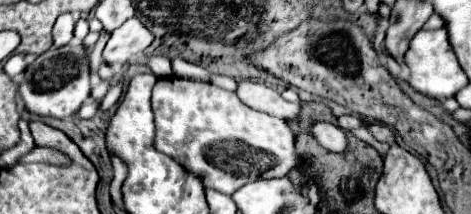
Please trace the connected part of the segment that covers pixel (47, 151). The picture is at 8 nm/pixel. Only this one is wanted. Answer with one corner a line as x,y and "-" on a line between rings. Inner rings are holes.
35,147
30,153
26,153
18,163
38,163
38,161
50,161
50,163
68,163
68,157
64,153
49,147

